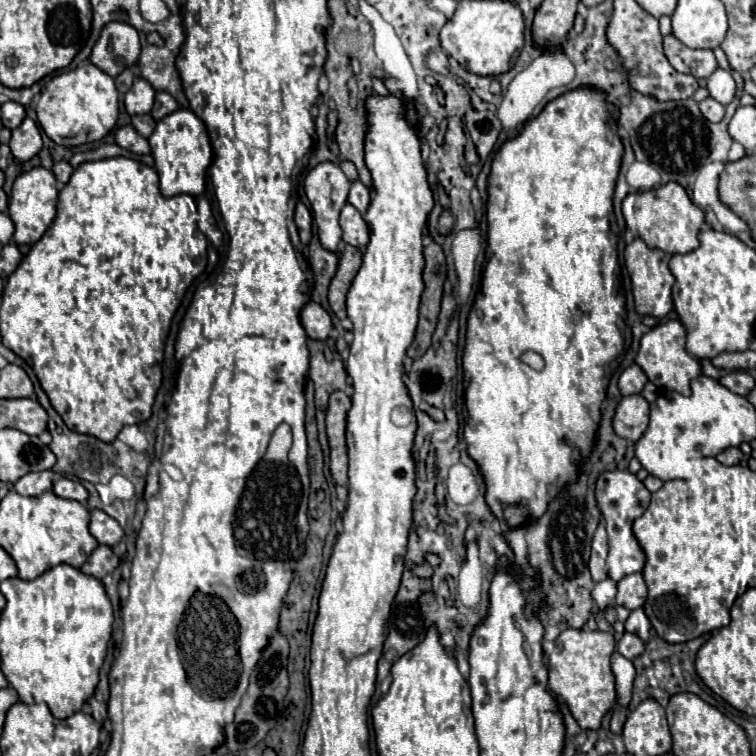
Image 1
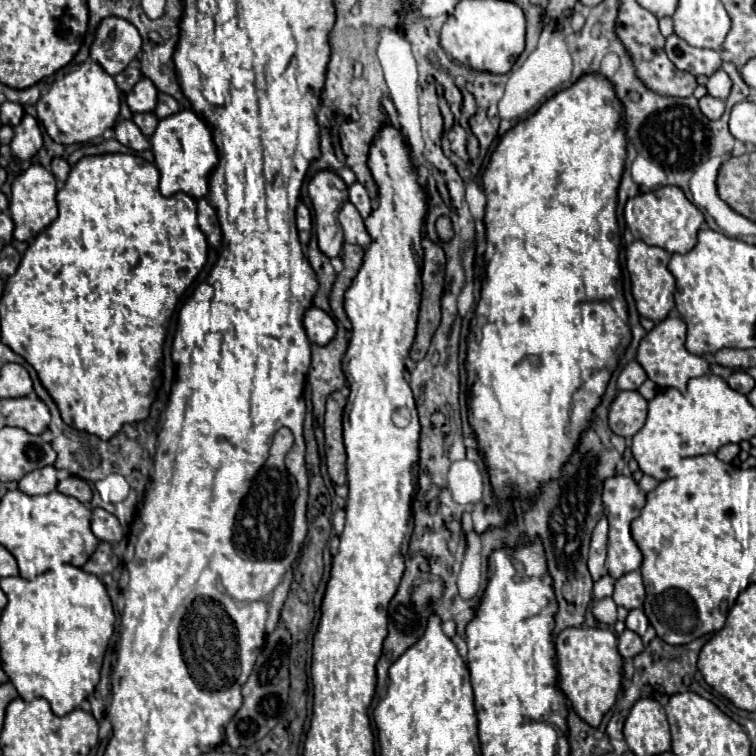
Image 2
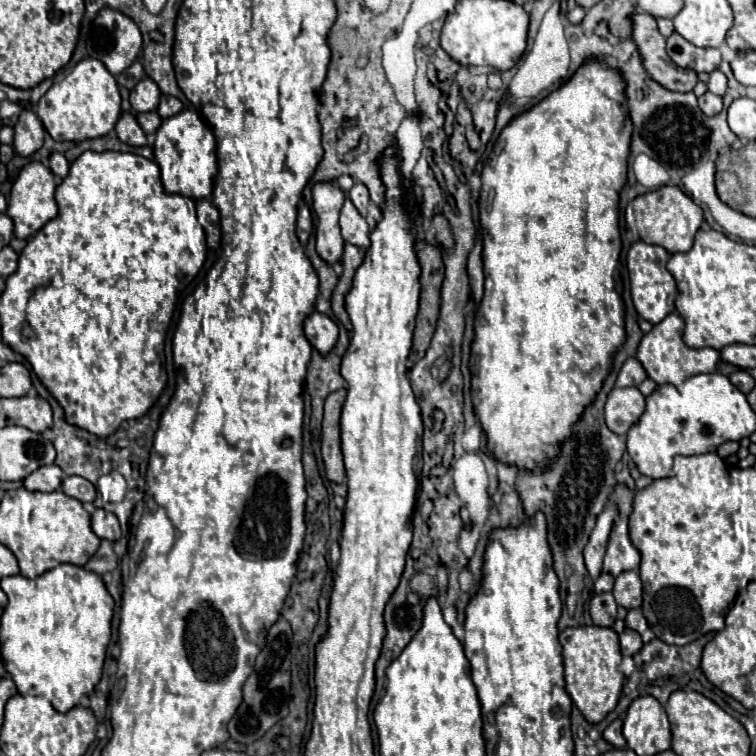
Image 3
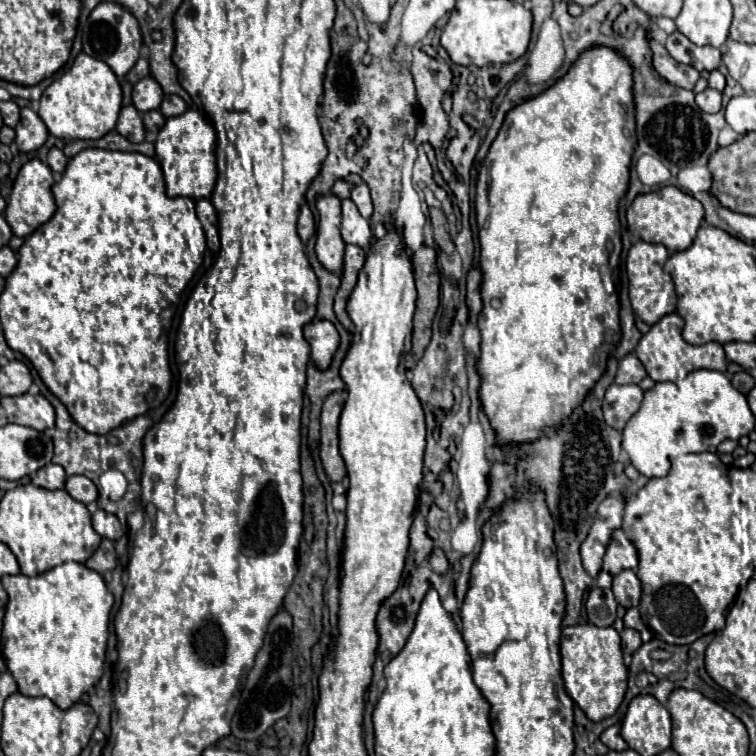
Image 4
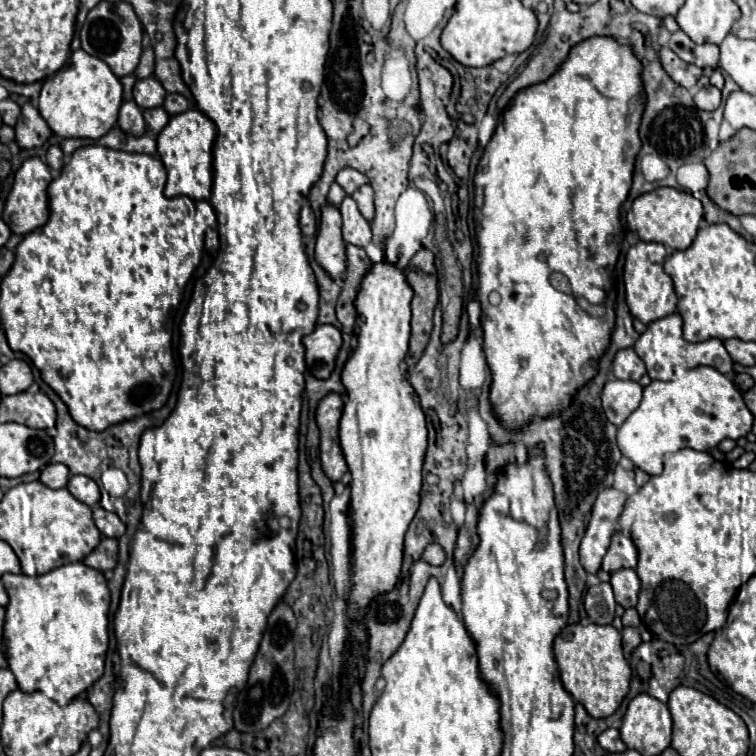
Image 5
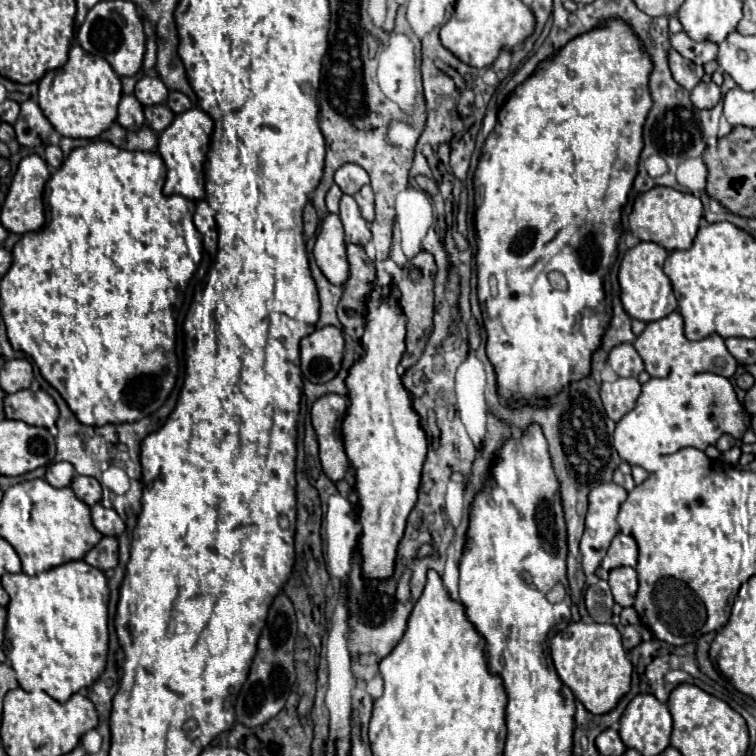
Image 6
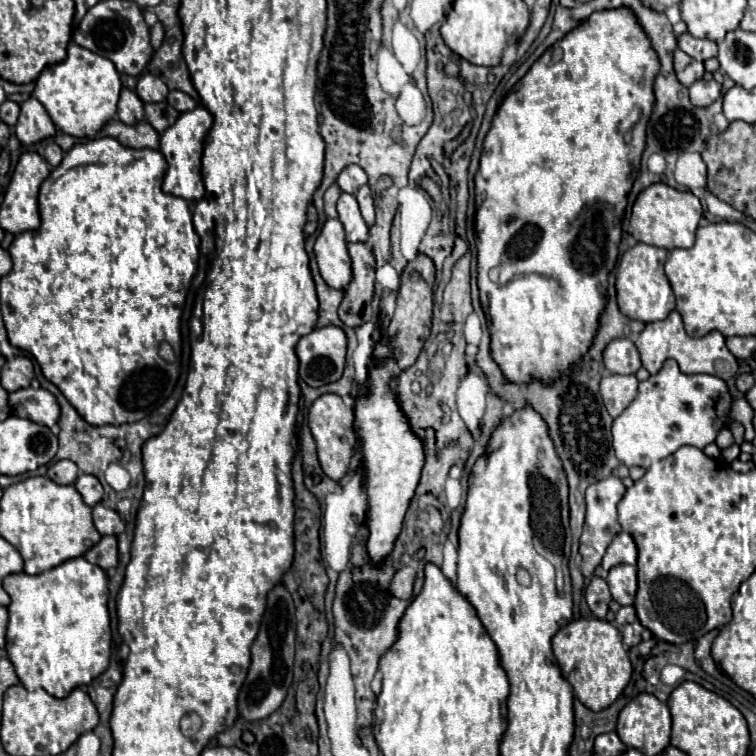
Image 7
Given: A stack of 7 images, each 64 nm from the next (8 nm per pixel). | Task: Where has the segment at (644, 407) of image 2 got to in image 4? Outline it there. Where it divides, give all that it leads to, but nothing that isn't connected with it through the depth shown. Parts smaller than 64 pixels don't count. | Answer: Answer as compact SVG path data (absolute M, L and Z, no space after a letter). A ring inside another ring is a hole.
M612 384L606 390L604 404L602 404L606 424L610 428L624 430L624 424L632 418L632 414L640 410L642 398L644 398L644 392L636 384L626 384L626 386Z

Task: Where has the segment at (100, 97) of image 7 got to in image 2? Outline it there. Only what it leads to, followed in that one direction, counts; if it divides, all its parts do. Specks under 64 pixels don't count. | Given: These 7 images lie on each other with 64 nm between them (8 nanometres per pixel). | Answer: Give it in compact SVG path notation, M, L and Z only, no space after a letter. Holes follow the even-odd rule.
M82 62L74 72L54 80L50 90L36 104L38 120L48 136L58 144L80 144L94 138L102 138L106 130L116 124L120 112L120 92L110 74L106 74L96 62Z

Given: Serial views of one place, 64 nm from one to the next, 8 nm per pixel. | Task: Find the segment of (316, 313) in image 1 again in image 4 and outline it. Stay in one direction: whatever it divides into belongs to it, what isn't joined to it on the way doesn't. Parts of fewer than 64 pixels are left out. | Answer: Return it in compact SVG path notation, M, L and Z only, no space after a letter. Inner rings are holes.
M314 318L310 324L304 326L304 338L308 340L310 348L312 348L312 360L318 368L328 368L332 354L338 348L340 336L336 326L330 320L320 320Z

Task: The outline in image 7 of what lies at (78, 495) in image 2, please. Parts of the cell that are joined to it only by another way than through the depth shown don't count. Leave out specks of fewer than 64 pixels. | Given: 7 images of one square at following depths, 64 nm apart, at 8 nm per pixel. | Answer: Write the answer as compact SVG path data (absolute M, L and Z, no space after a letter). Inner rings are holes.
M80 474L80 476L76 478L76 482L74 482L74 488L80 492L82 500L84 500L88 506L98 504L98 502L102 500L102 494L104 494L100 480L98 480L96 476L88 476L88 474Z

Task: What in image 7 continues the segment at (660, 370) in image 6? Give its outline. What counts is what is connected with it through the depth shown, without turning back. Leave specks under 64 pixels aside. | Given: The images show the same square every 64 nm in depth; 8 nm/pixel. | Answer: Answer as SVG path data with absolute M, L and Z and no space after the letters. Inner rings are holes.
M670 312L668 318L660 320L660 322L650 322L646 324L646 328L642 330L642 334L636 340L636 348L640 352L642 358L642 366L654 376L656 372L660 372L660 368L664 366L664 362L668 358L674 358L680 364L680 370L684 374L712 374L718 376L722 380L730 380L736 376L738 372L738 360L732 356L732 352L726 348L726 340L720 332L710 332L704 338L690 338L684 332L682 326L682 318L678 312Z

